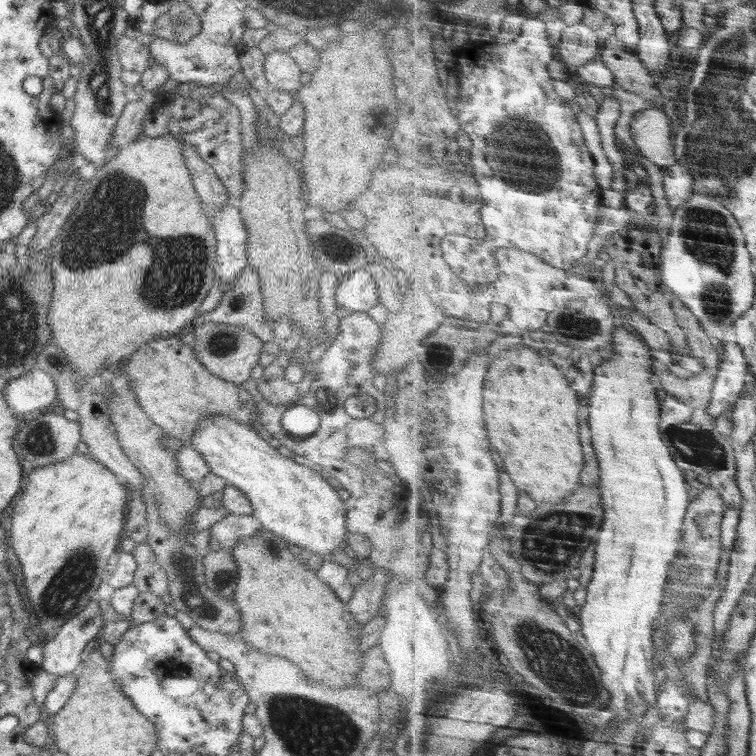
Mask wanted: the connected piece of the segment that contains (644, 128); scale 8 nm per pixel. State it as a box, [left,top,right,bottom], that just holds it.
[631,108,680,168]

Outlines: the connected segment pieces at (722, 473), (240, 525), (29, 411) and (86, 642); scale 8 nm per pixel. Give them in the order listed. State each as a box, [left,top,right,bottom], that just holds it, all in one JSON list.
[[659,387,744,511],[210,513,263,550],[2,368,59,420],[40,600,105,677]]

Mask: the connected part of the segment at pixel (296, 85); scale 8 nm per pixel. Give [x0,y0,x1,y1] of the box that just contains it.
[265,51,300,94]

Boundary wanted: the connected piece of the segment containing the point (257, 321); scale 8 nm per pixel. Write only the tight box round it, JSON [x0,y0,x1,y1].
[200,266,273,343]

